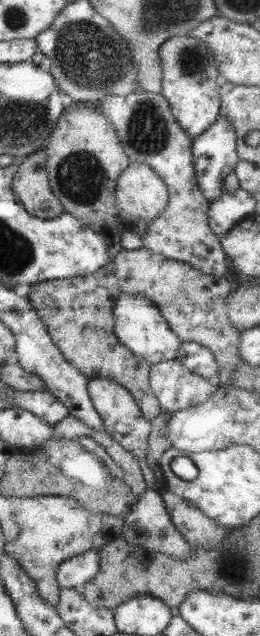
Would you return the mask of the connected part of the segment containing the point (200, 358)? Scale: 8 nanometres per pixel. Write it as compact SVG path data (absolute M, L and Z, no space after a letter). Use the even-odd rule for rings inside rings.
M183 342L175 359L198 376L209 378L214 383L219 379L218 371L220 365L216 362L212 351L197 342Z

